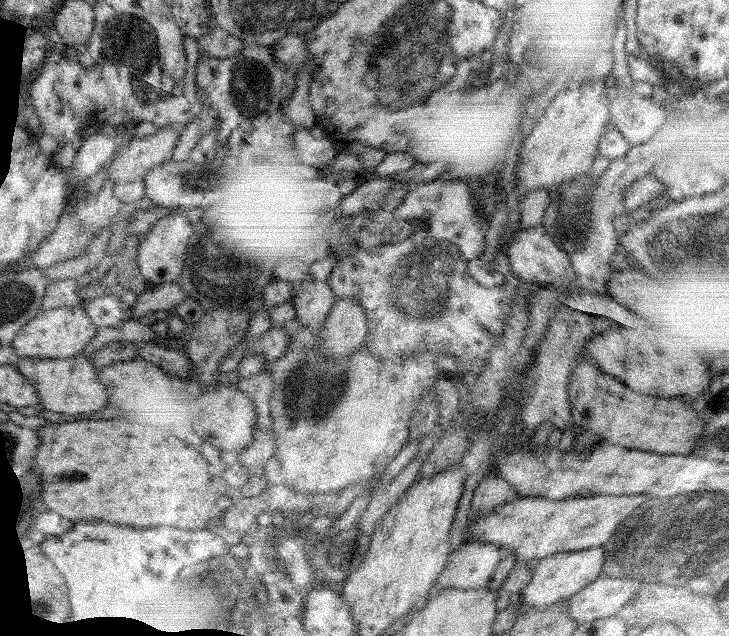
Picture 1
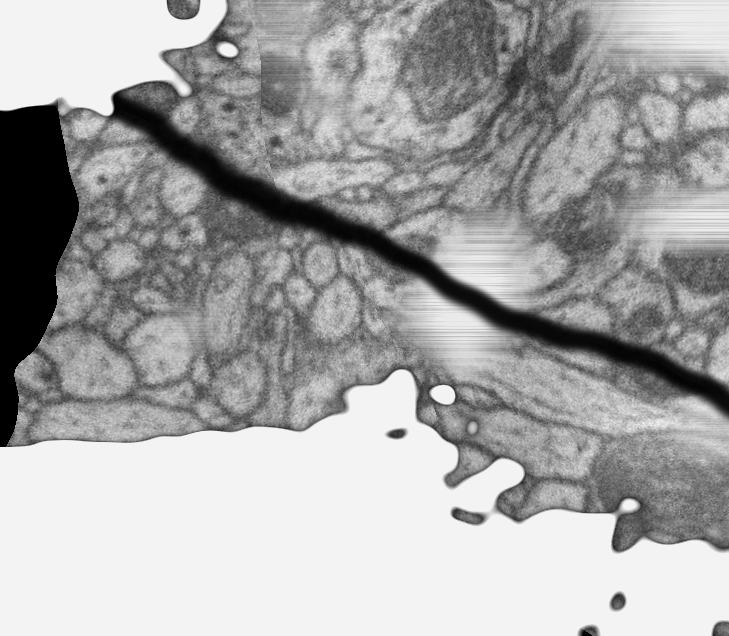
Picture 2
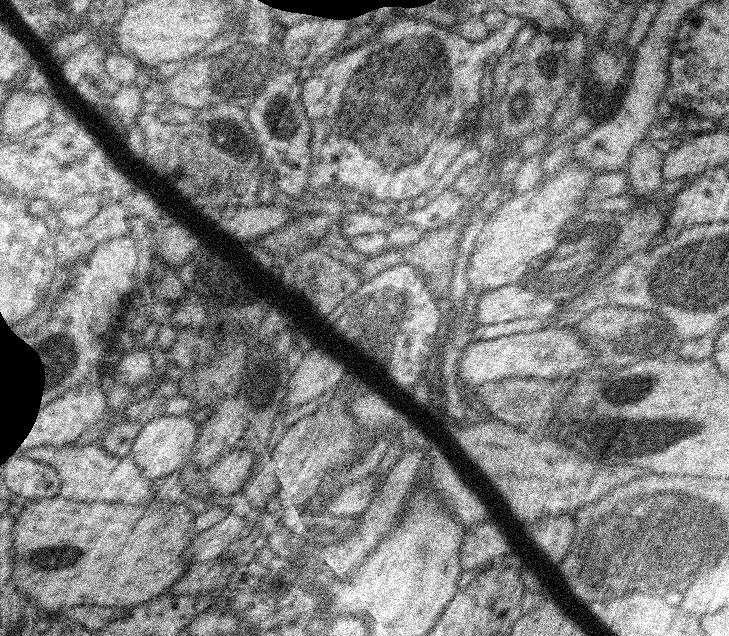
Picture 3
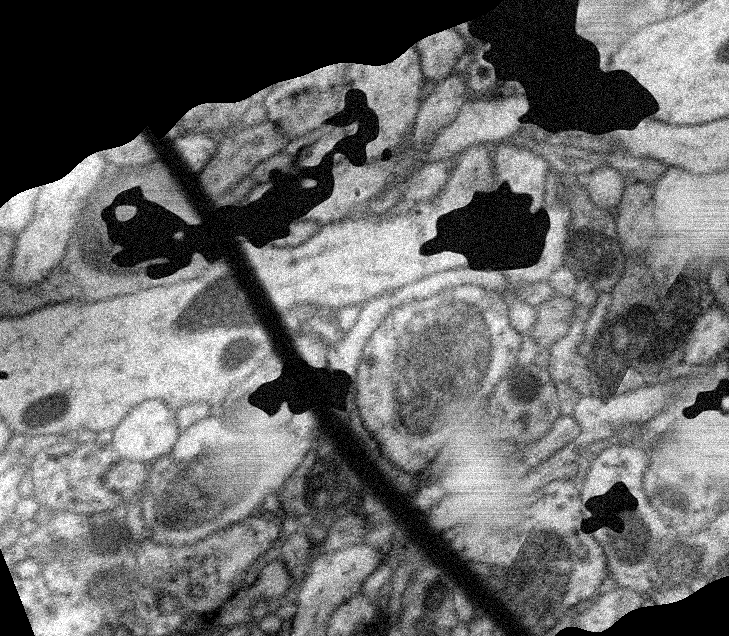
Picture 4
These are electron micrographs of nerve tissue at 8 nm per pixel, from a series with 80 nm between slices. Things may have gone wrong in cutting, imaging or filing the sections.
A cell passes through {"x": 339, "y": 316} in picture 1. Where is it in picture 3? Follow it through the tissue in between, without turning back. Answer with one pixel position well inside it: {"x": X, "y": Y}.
{"x": 326, "y": 365}

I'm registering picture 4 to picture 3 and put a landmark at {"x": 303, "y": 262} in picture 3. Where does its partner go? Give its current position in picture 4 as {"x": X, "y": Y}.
{"x": 533, "y": 430}

